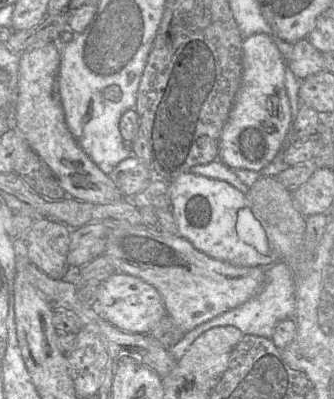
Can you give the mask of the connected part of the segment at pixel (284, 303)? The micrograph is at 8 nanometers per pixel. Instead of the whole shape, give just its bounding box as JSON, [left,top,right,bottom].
[169,261,296,362]

